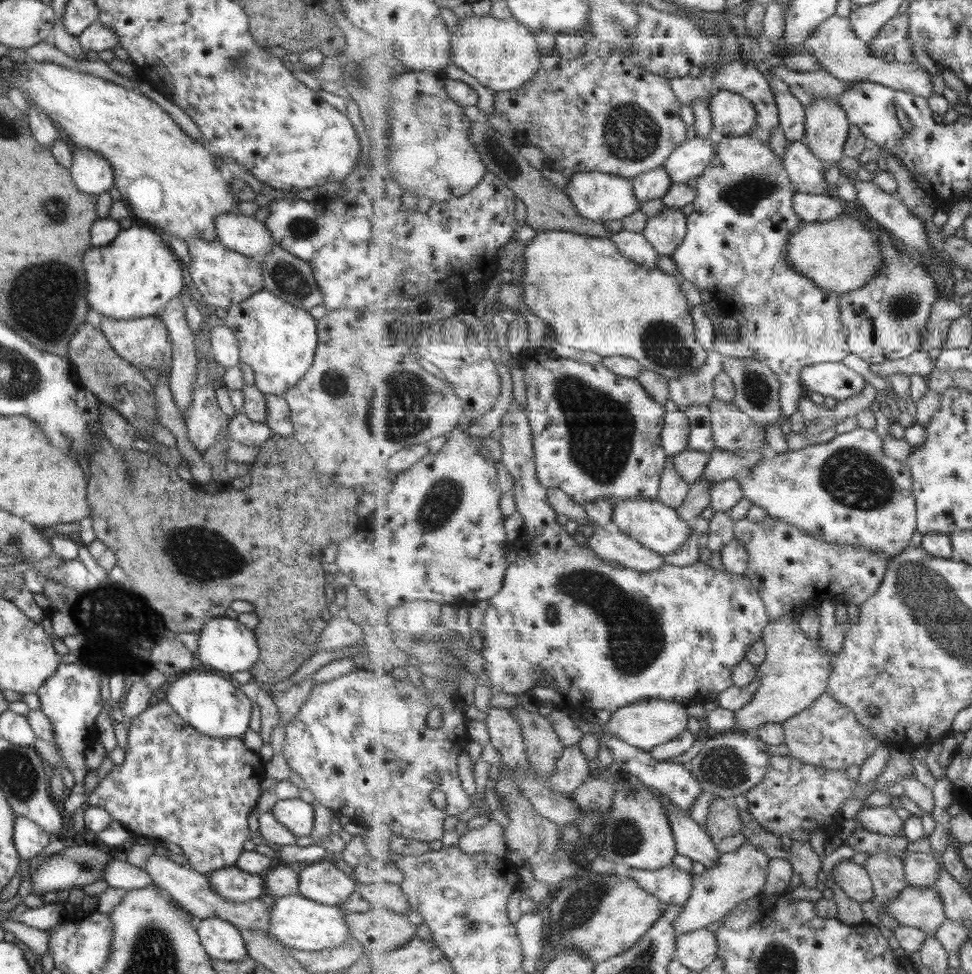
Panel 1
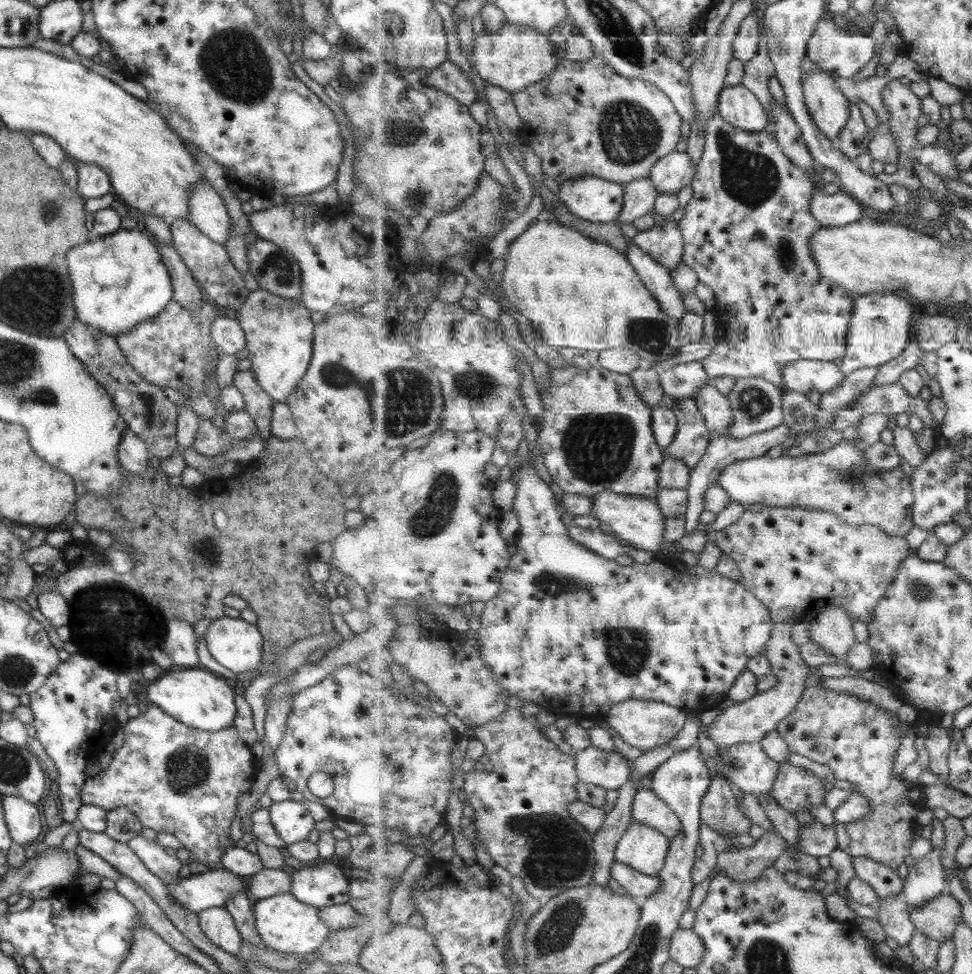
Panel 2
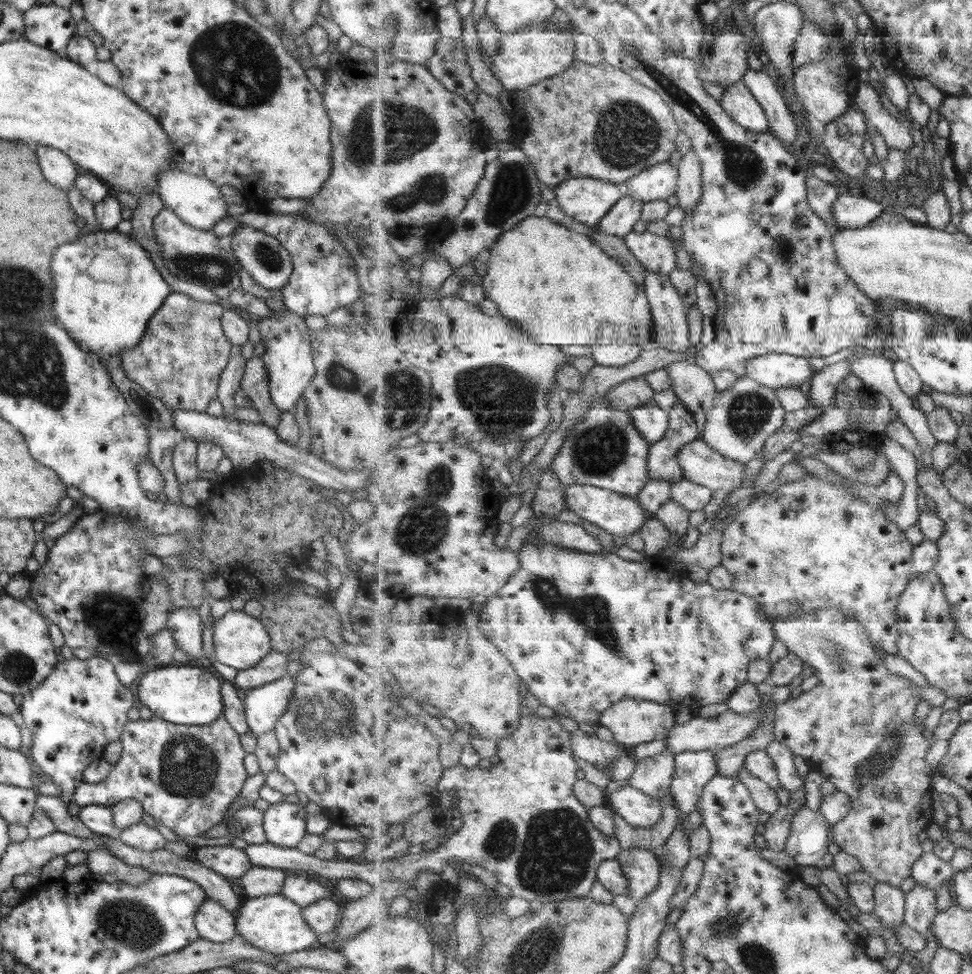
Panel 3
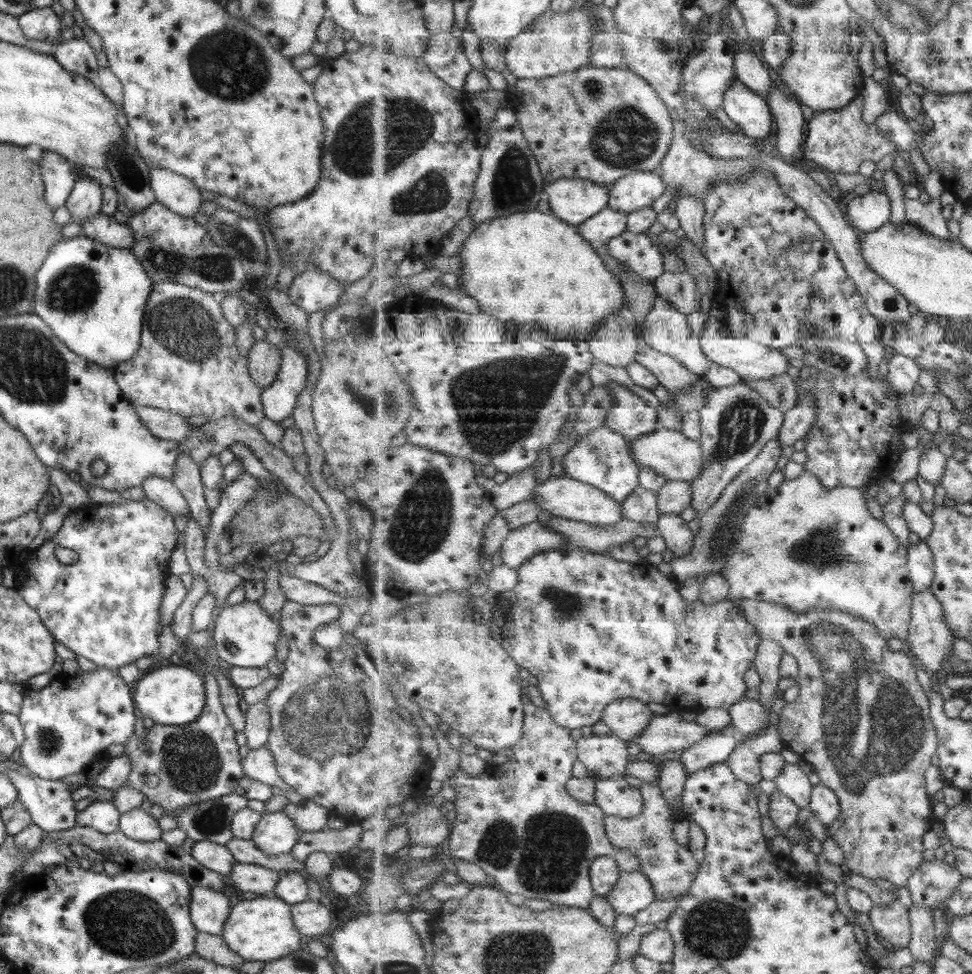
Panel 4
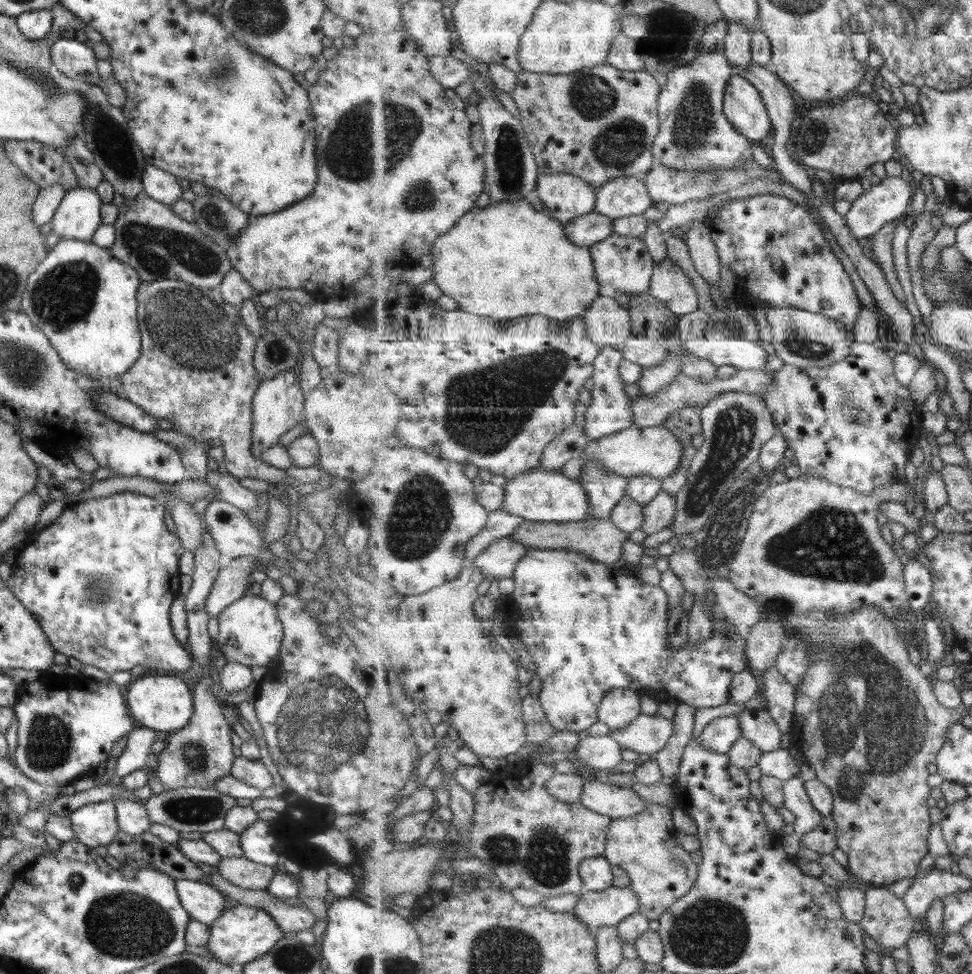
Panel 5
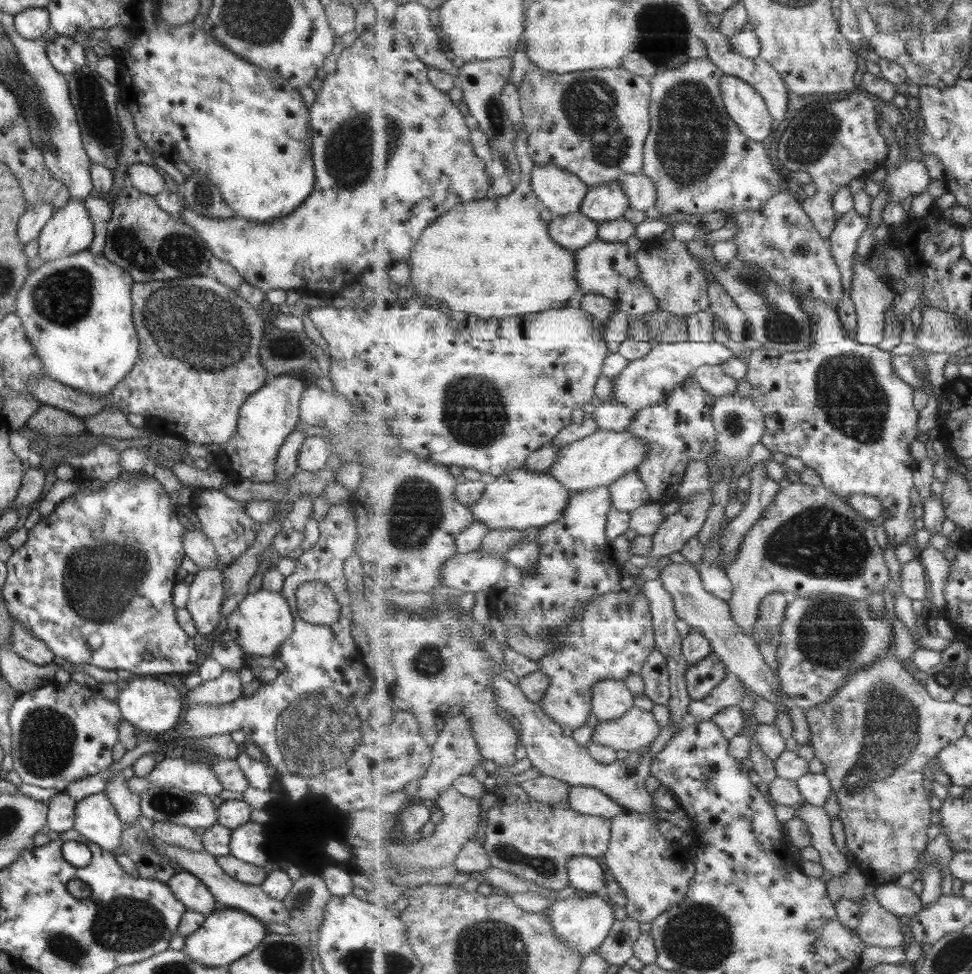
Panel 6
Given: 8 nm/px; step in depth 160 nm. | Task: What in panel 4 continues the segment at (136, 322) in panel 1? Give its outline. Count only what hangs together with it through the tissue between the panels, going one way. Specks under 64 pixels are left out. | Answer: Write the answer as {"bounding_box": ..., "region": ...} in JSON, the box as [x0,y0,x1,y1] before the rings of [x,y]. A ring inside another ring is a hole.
{"bounding_box":[113,281,264,428],"region":[[[173,281],[153,283],[151,285],[151,290],[149,291],[149,298],[147,298],[147,302],[145,302],[145,306],[142,310],[139,348],[129,360],[122,362],[113,368],[114,381],[117,383],[122,396],[132,403],[133,406],[150,406],[151,408],[168,410],[169,412],[174,412],[185,418],[190,416],[205,416],[207,422],[219,420],[224,416],[228,416],[229,418],[242,420],[245,424],[257,428],[258,422],[261,422],[262,418],[264,418],[260,403],[260,392],[262,390],[257,386],[257,383],[252,381],[252,378],[248,373],[248,362],[246,361],[246,357],[241,356],[238,348],[235,346],[234,329],[235,328],[225,320],[216,295],[206,293],[201,289],[185,286],[184,284],[177,284],[177,282]]]}

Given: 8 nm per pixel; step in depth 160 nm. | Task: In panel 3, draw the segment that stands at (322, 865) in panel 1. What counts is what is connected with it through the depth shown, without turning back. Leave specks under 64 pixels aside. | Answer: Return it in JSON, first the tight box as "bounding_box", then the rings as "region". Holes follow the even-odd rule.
{"bounding_box":[279,873,330,907],"region":[[[287,873],[279,893],[293,904],[304,907],[319,899],[327,899],[330,895],[328,890],[325,883]]]}

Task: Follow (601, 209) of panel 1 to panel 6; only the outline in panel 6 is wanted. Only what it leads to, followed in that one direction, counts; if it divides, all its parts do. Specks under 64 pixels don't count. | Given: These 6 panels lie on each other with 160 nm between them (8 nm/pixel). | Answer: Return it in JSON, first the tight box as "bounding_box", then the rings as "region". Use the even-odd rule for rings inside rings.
{"bounding_box":[532,164,590,216],"region":[[[535,164],[532,170],[533,192],[554,216],[576,213],[590,187],[570,170]]]}

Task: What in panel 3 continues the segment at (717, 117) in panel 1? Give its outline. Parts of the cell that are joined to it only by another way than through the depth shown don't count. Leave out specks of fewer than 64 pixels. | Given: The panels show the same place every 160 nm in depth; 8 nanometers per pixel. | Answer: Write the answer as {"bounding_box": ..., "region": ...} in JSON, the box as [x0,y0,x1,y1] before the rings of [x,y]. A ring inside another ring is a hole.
{"bounding_box":[720,81,770,132],"region":[[[744,81],[725,88],[720,102],[728,115],[741,126],[757,132],[770,130],[764,107],[757,102],[756,96]]]}

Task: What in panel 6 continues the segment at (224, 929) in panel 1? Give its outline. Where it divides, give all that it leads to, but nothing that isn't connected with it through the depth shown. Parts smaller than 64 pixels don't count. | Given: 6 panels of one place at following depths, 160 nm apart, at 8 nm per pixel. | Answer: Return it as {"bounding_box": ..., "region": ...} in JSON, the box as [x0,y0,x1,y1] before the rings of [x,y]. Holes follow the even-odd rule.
{"bounding_box":[166,871,215,916],"region":[[[185,871],[173,873],[166,885],[187,911],[200,912],[205,916],[213,912],[215,899],[205,885],[192,874]]]}

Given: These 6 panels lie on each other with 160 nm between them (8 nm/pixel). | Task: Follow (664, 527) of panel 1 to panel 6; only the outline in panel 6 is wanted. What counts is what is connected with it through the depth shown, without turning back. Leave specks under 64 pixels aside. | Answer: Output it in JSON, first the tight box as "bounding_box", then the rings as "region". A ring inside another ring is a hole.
{"bounding_box":[471,468,572,531],"region":[[[525,468],[509,471],[502,477],[487,483],[485,496],[471,511],[479,523],[485,523],[491,531],[496,529],[533,530],[559,521],[569,506],[572,492],[549,472],[531,471]]]}

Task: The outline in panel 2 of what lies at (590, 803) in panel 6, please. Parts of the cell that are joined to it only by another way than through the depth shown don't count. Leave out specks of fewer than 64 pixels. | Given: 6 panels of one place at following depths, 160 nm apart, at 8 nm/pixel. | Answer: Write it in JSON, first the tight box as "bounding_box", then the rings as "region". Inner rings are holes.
{"bounding_box":[632,787,684,839],"region":[[[648,787],[635,794],[632,818],[656,828],[670,839],[678,837],[684,827],[677,813]]]}

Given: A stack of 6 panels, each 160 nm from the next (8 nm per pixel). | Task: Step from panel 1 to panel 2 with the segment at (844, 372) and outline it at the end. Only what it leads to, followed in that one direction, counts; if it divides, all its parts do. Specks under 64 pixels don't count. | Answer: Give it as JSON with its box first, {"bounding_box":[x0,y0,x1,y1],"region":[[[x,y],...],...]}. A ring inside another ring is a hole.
{"bounding_box":[784,360,846,393],"region":[[[800,360],[784,366],[784,383],[789,391],[800,393],[816,390],[824,393],[836,389],[846,374],[833,362]]]}

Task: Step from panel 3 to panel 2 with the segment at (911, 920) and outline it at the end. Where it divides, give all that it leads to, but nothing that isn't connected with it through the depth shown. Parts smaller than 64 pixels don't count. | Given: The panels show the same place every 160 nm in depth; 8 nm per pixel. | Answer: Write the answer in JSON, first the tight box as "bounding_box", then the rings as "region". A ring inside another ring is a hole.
{"bounding_box":[903,849,948,908],"region":[[[933,849],[921,860],[914,861],[906,876],[903,896],[910,908],[926,906],[930,900],[946,892],[948,880],[941,860],[942,849]]]}

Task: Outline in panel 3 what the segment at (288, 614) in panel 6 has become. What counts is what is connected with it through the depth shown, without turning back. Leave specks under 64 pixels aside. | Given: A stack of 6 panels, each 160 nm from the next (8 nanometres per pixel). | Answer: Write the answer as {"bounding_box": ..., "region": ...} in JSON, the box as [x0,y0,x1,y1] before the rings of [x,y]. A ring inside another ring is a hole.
{"bounding_box":[213,609,271,670],"region":[[[229,609],[213,625],[213,660],[235,670],[245,670],[255,666],[263,657],[271,653],[269,636],[258,617],[245,614],[242,610]]]}

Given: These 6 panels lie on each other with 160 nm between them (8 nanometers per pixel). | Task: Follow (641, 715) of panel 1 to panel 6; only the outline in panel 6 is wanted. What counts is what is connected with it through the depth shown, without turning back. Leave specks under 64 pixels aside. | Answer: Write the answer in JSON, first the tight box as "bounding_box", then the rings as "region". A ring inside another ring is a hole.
{"bounding_box":[592,679,634,720],"region":[[[603,679],[592,686],[592,712],[601,720],[621,718],[634,707],[634,702],[622,680]]]}

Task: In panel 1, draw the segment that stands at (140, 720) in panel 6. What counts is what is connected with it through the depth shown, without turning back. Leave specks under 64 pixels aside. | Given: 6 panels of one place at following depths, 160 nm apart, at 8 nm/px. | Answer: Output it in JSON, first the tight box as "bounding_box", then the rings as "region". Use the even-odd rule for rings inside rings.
{"bounding_box":[166,672,251,738],"region":[[[207,672],[177,676],[166,689],[166,703],[187,725],[209,738],[241,738],[247,730],[251,704],[238,685]]]}

